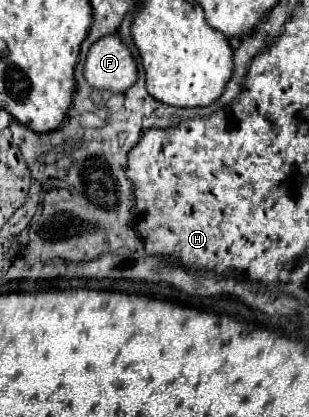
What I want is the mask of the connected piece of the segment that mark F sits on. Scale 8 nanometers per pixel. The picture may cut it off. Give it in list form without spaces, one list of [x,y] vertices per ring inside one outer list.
[[[111,34],[89,48],[83,76],[95,90],[125,92],[137,80],[137,66],[119,36]]]

